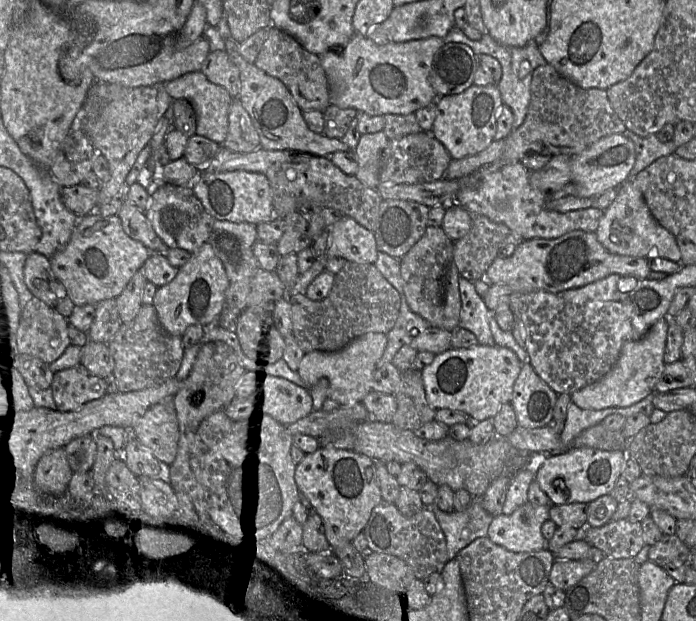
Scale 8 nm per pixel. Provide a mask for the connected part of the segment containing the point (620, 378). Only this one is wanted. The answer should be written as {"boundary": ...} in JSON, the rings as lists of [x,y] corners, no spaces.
{"boundary":[[[664,316],[639,340],[625,342],[619,357],[602,378],[570,394],[571,402],[581,409],[601,410],[608,407],[627,407],[653,394],[655,385],[664,367],[664,352],[669,326],[668,316]]]}

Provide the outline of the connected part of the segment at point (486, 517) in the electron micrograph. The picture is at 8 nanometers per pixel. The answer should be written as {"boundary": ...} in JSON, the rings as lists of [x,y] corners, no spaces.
{"boundary":[[[474,499],[464,511],[451,513],[440,510],[436,505],[432,510],[446,539],[448,559],[479,537],[485,537],[494,518],[482,506],[480,499]]]}

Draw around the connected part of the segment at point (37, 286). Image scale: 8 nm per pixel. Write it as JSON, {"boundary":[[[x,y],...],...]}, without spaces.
{"boundary":[[[32,252],[24,265],[24,282],[32,296],[68,318],[75,305],[62,284],[54,277],[50,258]]]}

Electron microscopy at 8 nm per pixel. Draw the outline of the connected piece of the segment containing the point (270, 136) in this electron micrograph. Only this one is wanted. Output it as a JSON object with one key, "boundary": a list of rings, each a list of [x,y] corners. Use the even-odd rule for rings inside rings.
{"boundary":[[[232,38],[226,40],[225,51],[240,71],[241,89],[238,99],[248,112],[260,136],[261,147],[267,150],[298,150],[329,157],[335,152],[350,150],[340,139],[329,138],[311,131],[307,126],[303,111],[295,102],[287,87],[278,79],[266,74],[254,64],[248,63],[236,52]]]}

